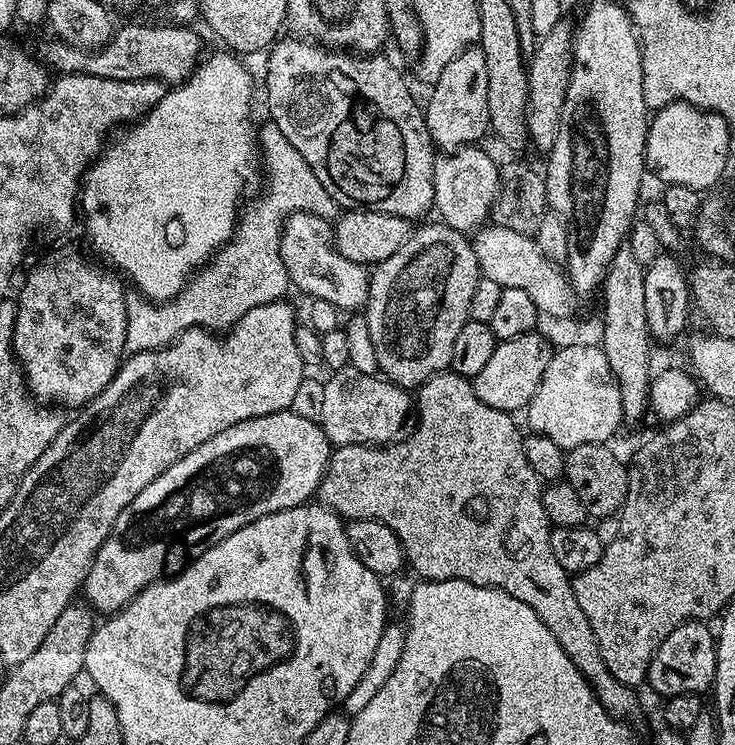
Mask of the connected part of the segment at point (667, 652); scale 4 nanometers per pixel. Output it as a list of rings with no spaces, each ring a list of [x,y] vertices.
[[[688,620],[682,626],[666,634],[666,642],[658,646],[652,656],[648,671],[647,687],[652,687],[660,698],[678,694],[704,694],[716,683],[716,641],[717,637],[708,629],[707,623],[699,620]]]

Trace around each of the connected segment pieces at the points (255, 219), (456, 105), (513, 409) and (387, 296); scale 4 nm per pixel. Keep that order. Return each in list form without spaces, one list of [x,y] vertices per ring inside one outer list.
[[[265,122],[264,125],[259,125],[258,148],[262,153],[262,164],[264,160],[264,168],[268,171],[268,193],[261,200],[254,201],[248,209],[245,207],[239,213],[238,223],[231,240],[193,275],[173,300],[153,302],[139,294],[126,295],[126,318],[128,321],[126,322],[126,342],[124,343],[125,353],[145,352],[151,348],[166,348],[188,328],[231,329],[232,325],[237,324],[250,310],[279,300],[285,295],[284,291],[289,291],[288,271],[282,262],[280,253],[280,231],[284,228],[284,221],[293,212],[309,212],[315,216],[321,216],[326,221],[331,221],[337,215],[337,197],[324,189],[322,182],[318,182],[318,178],[314,178],[314,170],[308,165],[306,158],[302,158],[302,154],[298,154],[298,150],[290,144],[290,138],[286,138],[286,134],[282,134],[282,130],[276,124]]]
[[[471,46],[458,53],[452,62],[431,85],[432,97],[424,108],[424,121],[432,135],[432,143],[440,150],[455,150],[465,146],[475,145],[484,135],[489,135],[488,122],[488,75],[486,74],[486,58],[480,47]]]
[[[533,330],[518,338],[499,341],[494,355],[486,361],[486,366],[482,366],[482,370],[471,377],[474,394],[478,394],[486,406],[494,406],[494,410],[513,414],[519,413],[519,408],[520,411],[527,409],[542,382],[542,374],[546,374],[546,366],[550,366],[554,351],[553,345],[548,345],[547,338],[538,333]]]
[[[443,222],[435,223],[428,224],[425,228],[418,229],[417,232],[415,229],[409,235],[408,241],[402,246],[398,246],[398,250],[394,250],[394,254],[390,254],[390,258],[386,258],[371,269],[368,282],[366,319],[368,321],[370,339],[374,344],[374,352],[377,354],[377,366],[379,371],[387,379],[391,380],[392,383],[399,384],[401,388],[409,390],[419,389],[420,385],[425,384],[431,376],[445,371],[451,365],[452,355],[454,354],[454,342],[458,339],[458,330],[462,330],[462,326],[470,319],[468,314],[470,310],[470,298],[474,298],[474,286],[478,286],[481,277],[473,241],[465,233],[449,228]]]

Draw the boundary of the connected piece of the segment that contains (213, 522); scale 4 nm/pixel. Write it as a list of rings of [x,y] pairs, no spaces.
[[[290,410],[243,420],[222,430],[222,434],[214,434],[202,442],[202,446],[180,456],[174,466],[158,474],[158,478],[154,478],[154,482],[150,482],[150,486],[146,486],[146,490],[142,490],[142,494],[138,494],[138,498],[118,514],[118,522],[114,522],[106,542],[102,542],[96,551],[86,574],[82,585],[83,599],[97,613],[118,612],[142,589],[157,583],[165,575],[168,555],[176,560],[185,556],[185,561],[191,562],[210,550],[210,546],[222,542],[222,538],[234,534],[234,530],[242,530],[242,526],[266,514],[309,503],[319,493],[333,451],[328,435],[319,424],[298,418],[298,414]]]

